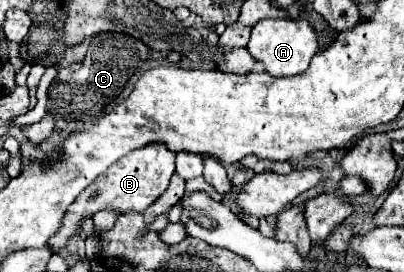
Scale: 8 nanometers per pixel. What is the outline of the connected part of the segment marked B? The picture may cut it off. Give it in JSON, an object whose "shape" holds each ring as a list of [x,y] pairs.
{"shape":[[[163,143],[145,145],[137,151],[131,151],[125,157],[117,159],[103,175],[99,175],[85,191],[81,191],[77,195],[77,199],[71,203],[71,207],[63,215],[59,231],[49,239],[47,247],[51,251],[65,249],[69,239],[83,227],[83,219],[93,217],[97,211],[109,209],[109,211],[115,211],[115,213],[121,213],[121,215],[131,213],[131,211],[135,211],[135,213],[145,211],[167,189],[169,179],[175,173],[173,159],[175,159],[175,153],[169,151]]]}

